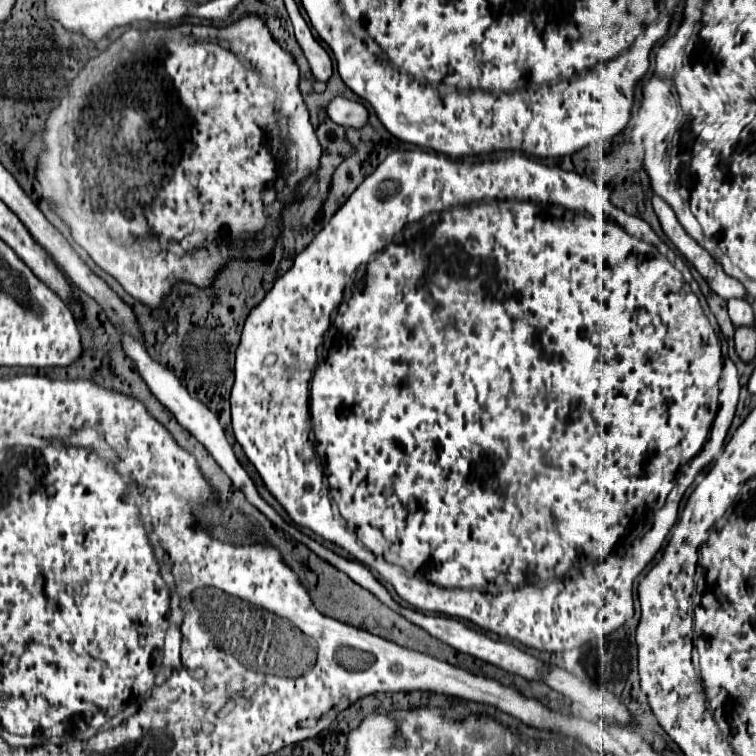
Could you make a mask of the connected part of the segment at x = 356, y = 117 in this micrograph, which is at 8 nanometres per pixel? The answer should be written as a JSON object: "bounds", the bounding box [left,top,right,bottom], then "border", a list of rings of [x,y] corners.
{"bounds":[328,97,368,129],"border":[[[336,97],[328,105],[328,117],[342,127],[362,129],[368,123],[368,109],[358,101]]]}

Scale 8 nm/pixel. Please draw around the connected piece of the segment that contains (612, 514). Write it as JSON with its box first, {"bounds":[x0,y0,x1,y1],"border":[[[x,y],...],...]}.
{"bounds":[230,147,740,651],"border":[[[419,147],[411,150],[395,150],[390,153],[376,167],[376,171],[372,175],[368,175],[364,179],[364,183],[350,195],[350,199],[334,213],[330,223],[314,237],[314,241],[294,259],[294,265],[290,267],[290,271],[284,273],[274,283],[274,287],[266,293],[262,303],[256,305],[250,311],[250,315],[244,323],[244,329],[242,329],[240,345],[236,349],[235,380],[232,395],[230,395],[233,432],[236,435],[236,441],[242,445],[246,457],[256,467],[262,481],[270,489],[270,493],[282,503],[282,507],[288,511],[288,515],[294,519],[294,523],[312,529],[314,533],[332,541],[334,545],[344,547],[360,563],[372,567],[414,609],[418,609],[418,611],[438,611],[438,613],[444,613],[448,617],[466,619],[466,621],[474,623],[476,627],[480,627],[484,631],[492,631],[500,637],[520,641],[522,645],[538,649],[538,651],[574,649],[574,647],[580,647],[580,645],[584,645],[592,639],[600,639],[600,637],[612,633],[616,627],[624,625],[634,615],[634,605],[632,605],[634,579],[652,561],[652,557],[658,553],[662,541],[666,539],[668,531],[676,523],[680,499],[682,499],[686,489],[690,487],[690,483],[694,481],[696,473],[723,451],[728,429],[730,429],[736,413],[740,383],[737,367],[728,359],[728,355],[724,355],[724,367],[722,367],[718,337],[714,335],[714,329],[708,323],[708,319],[706,319],[706,315],[704,315],[704,311],[698,303],[698,297],[692,293],[690,285],[684,279],[687,277],[683,273],[688,269],[684,259],[681,256],[678,257],[677,253],[667,246],[650,229],[650,225],[646,221],[642,221],[640,217],[634,217],[636,219],[634,223],[622,223],[628,233],[616,223],[616,219],[620,219],[620,217],[630,217],[630,215],[616,209],[610,203],[610,197],[604,195],[604,189],[598,187],[592,179],[582,177],[582,175],[572,173],[572,171],[564,171],[560,167],[546,167],[546,165],[542,165],[542,163],[522,155],[522,153],[506,153],[498,161],[476,163],[476,165],[452,161],[446,155],[438,155],[436,152]]]}

